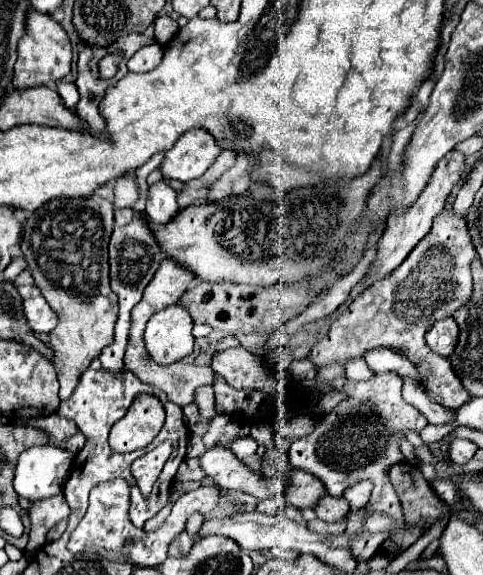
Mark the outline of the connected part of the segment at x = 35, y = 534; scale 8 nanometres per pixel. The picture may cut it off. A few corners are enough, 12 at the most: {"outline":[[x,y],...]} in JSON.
{"outline":[[64,496],[32,502],[32,556],[46,544],[48,530],[70,516]]}

